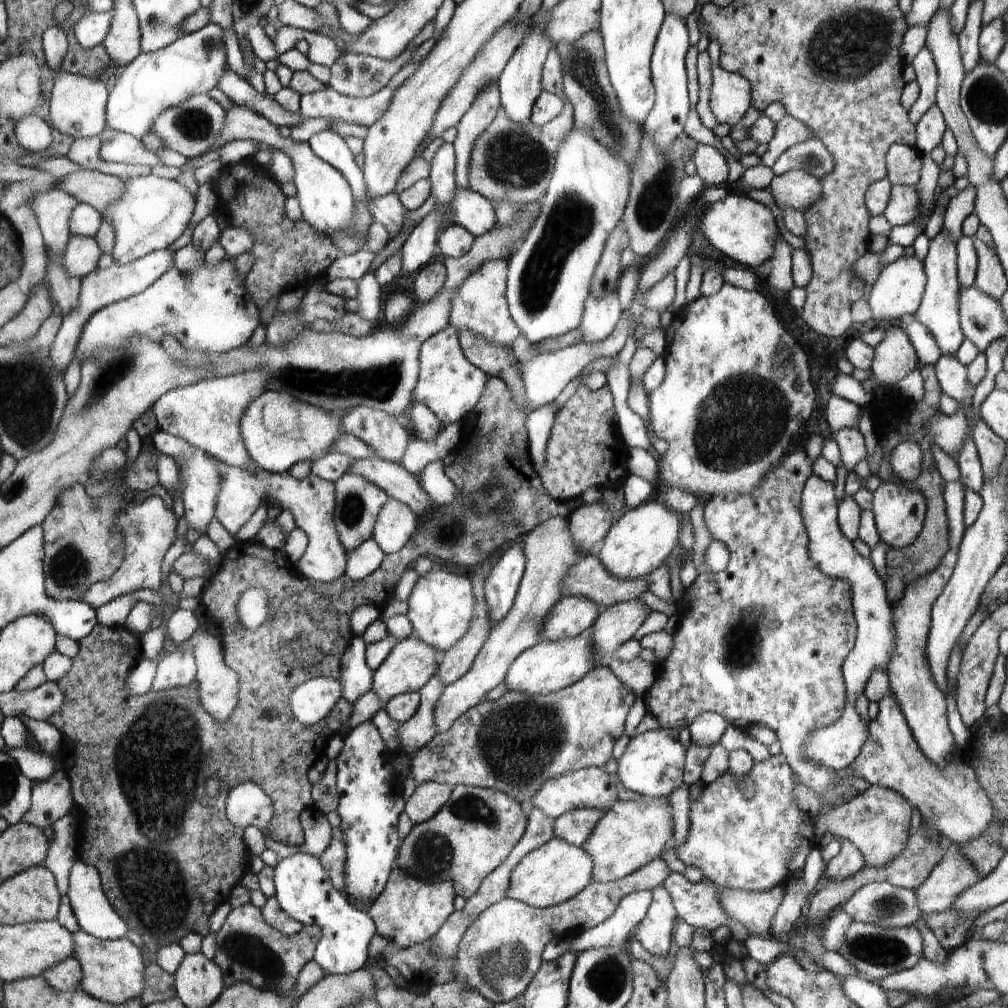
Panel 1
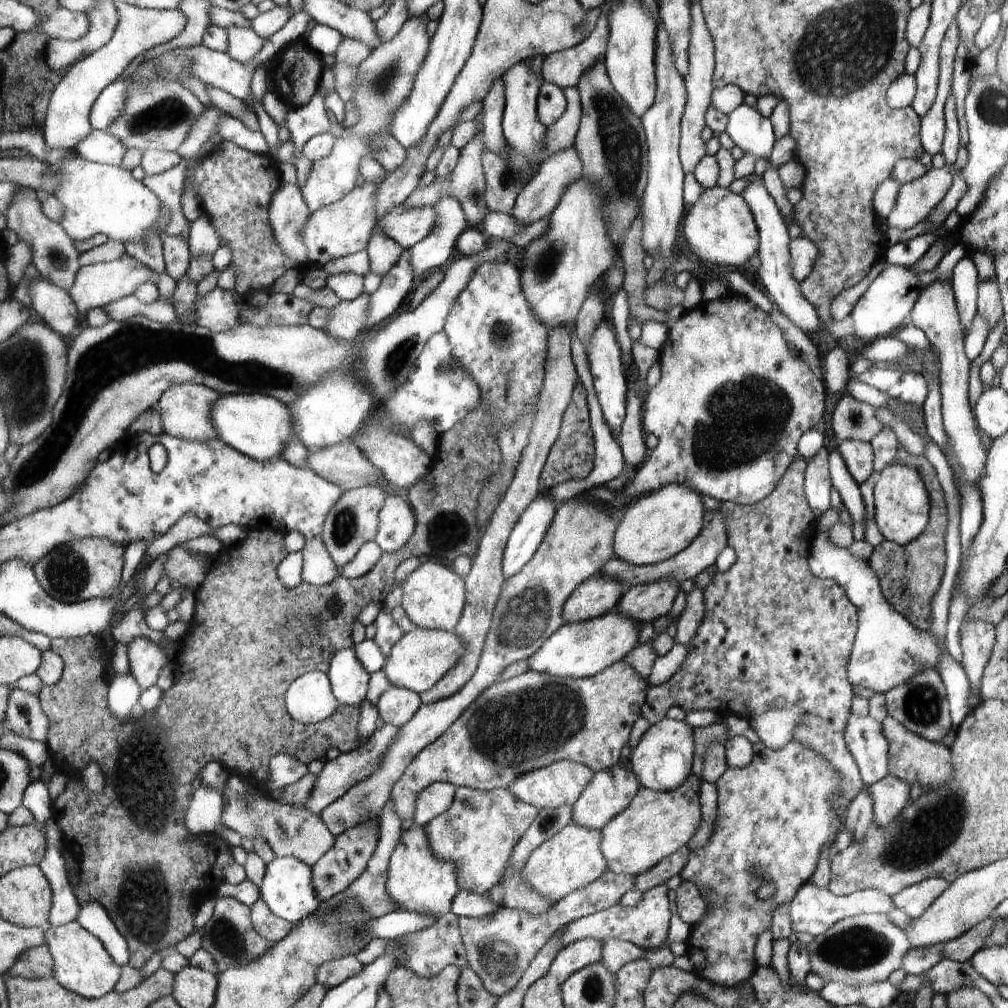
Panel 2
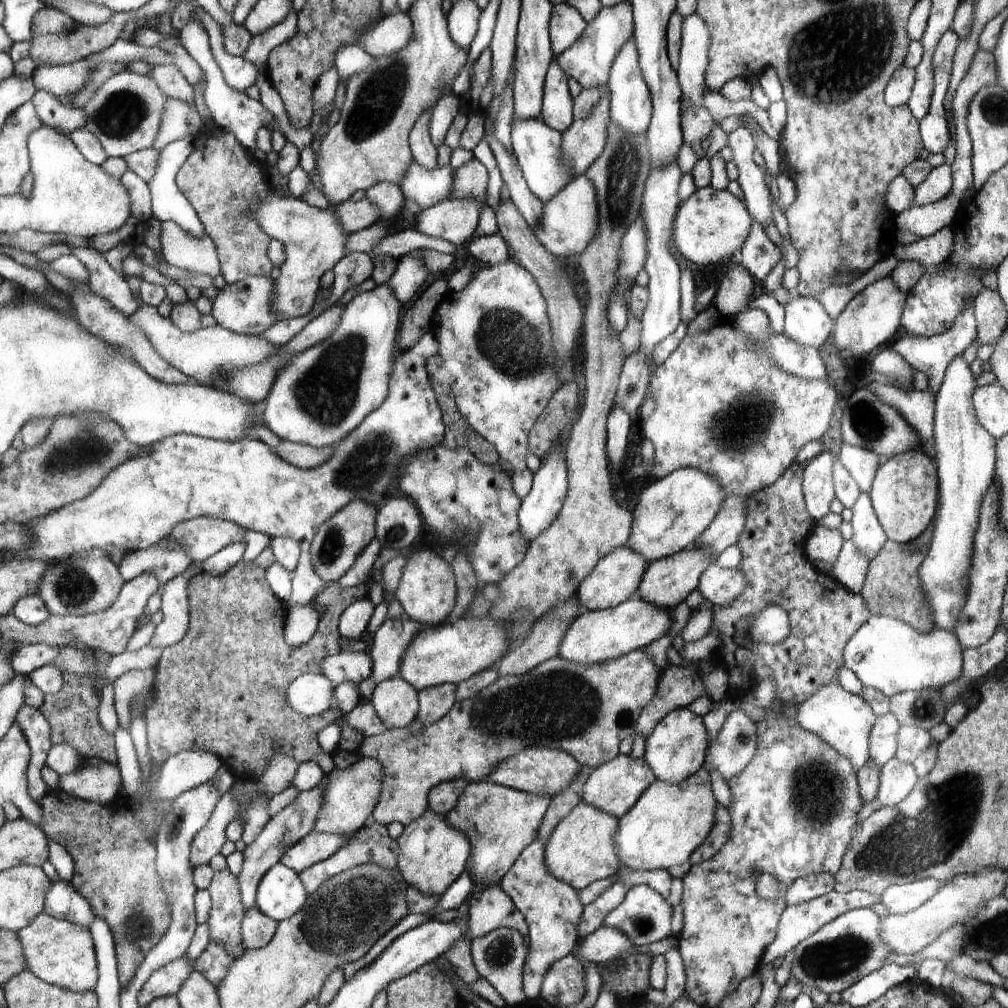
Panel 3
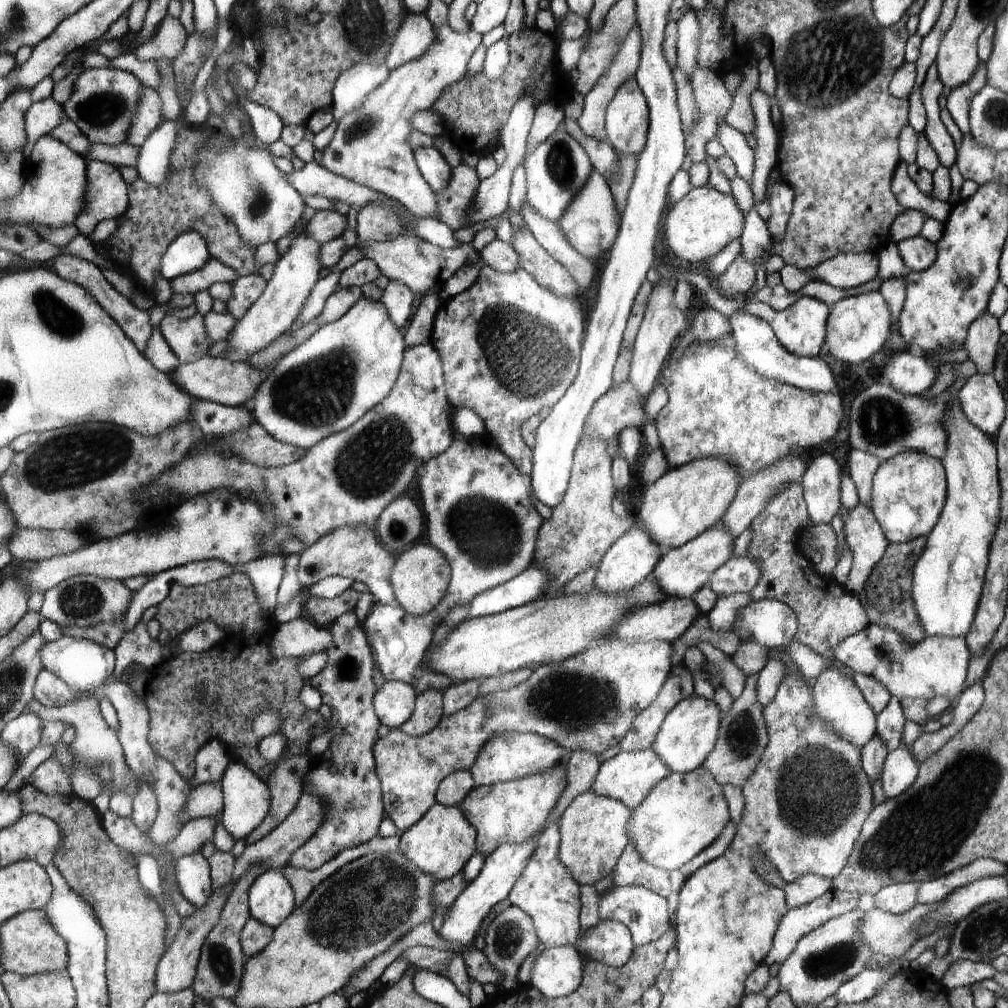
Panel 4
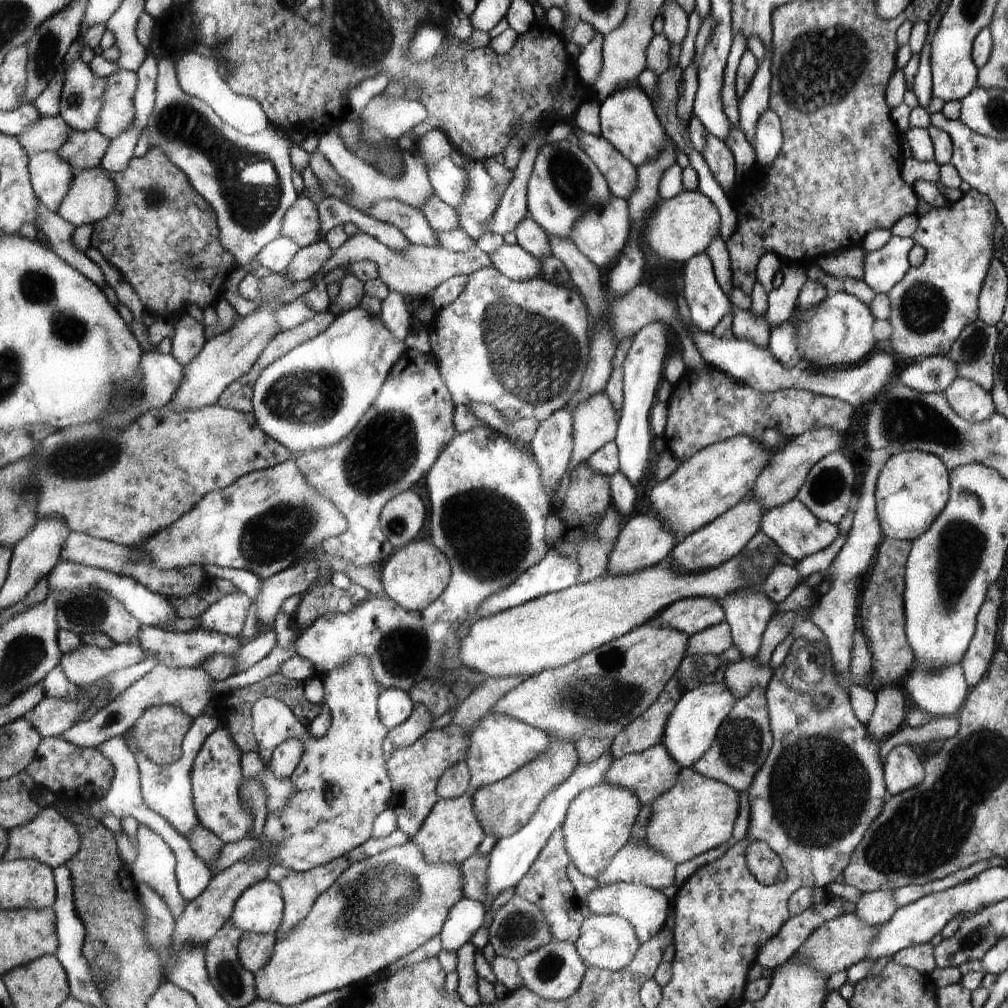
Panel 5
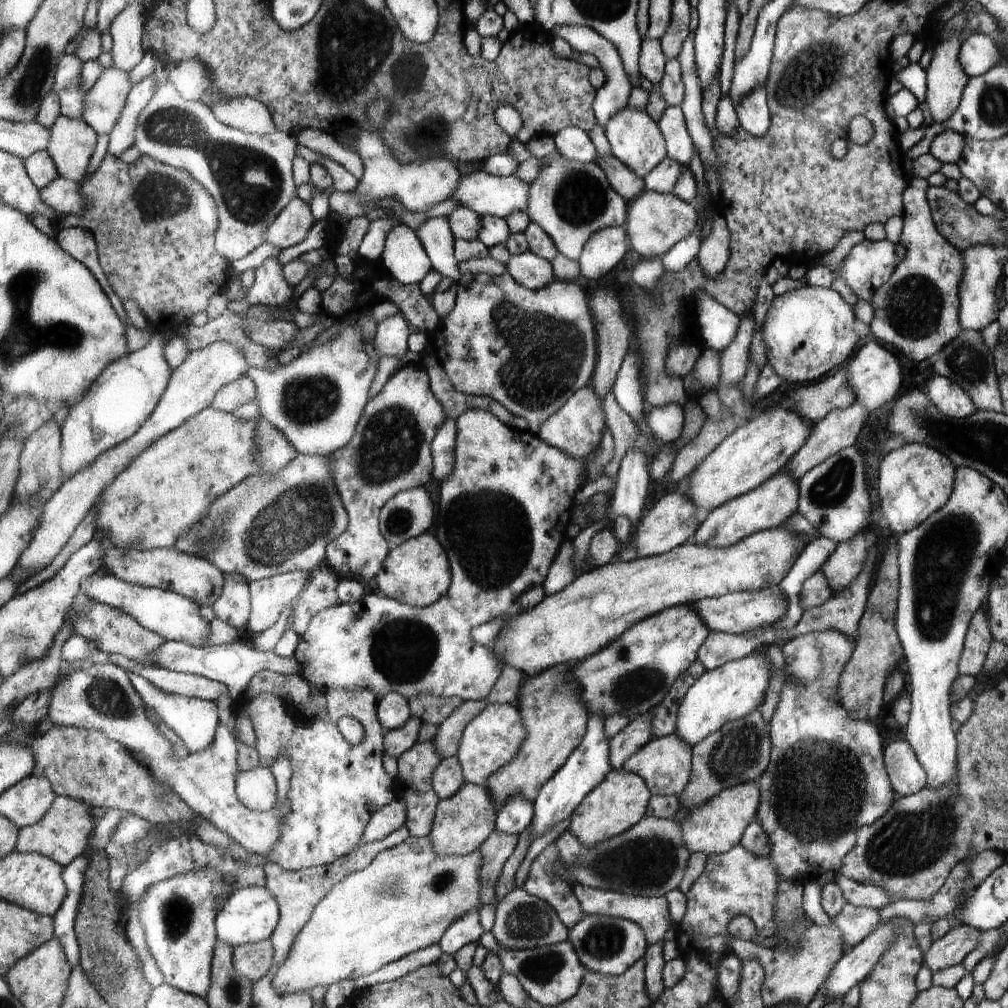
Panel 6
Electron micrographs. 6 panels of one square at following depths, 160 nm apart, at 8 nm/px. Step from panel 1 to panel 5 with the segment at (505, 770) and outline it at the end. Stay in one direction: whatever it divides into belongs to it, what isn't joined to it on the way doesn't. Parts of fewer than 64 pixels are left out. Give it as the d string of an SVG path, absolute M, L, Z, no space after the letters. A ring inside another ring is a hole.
M640 625L560 669L546 669L533 677L524 678L515 689L497 700L493 710L537 726L550 737L574 742L584 736L612 741L632 720L642 716L654 704L666 682L677 674L679 664L685 657L688 637L688 634L671 627ZM450 723L444 728L430 729L413 745L394 746L388 756L388 773L393 782L395 799L390 801L391 809L397 816L397 828L408 838L416 836L423 823L437 804L437 786L442 776L454 765L468 756L470 732L460 725Z

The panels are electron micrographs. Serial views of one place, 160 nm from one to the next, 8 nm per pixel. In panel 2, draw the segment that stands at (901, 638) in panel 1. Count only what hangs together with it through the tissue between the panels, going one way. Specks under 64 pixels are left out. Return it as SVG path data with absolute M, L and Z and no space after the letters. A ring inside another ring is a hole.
M932 667L916 671L906 682L893 686L883 693L888 715L898 719L902 726L907 727L914 734L921 735L933 743L942 743L950 724L948 712L949 700L946 700L947 692L944 692L941 674Z

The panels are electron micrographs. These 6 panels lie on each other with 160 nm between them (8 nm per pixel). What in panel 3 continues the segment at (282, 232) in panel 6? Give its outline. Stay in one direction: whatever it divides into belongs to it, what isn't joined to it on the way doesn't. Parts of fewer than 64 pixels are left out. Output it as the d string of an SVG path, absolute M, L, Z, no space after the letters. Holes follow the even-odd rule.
M350 198L333 208L333 212L337 212L341 223L350 234L376 224L381 216L374 203L366 198L360 201L352 201Z

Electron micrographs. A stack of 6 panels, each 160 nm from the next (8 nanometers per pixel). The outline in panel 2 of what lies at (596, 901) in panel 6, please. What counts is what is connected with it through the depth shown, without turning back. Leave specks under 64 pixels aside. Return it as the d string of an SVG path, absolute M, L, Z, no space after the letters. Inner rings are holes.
M664 883L645 891L640 906L636 908L626 908L618 903L609 909L568 923L561 932L561 946L568 946L580 939L600 940L601 938L614 937L623 938L646 950L649 948L660 949L668 938L668 924L670 924L670 906L668 906L668 898L666 898L666 894L668 894L666 885Z

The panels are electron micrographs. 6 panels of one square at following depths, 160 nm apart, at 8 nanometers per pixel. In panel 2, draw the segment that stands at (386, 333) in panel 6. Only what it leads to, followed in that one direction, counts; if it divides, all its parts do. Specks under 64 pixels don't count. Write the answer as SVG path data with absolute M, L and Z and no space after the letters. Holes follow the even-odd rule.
M440 195L432 208L437 214L436 224L420 242L410 248L412 268L415 270L417 282L432 271L439 269L450 258L456 239L469 226L461 202L454 195Z

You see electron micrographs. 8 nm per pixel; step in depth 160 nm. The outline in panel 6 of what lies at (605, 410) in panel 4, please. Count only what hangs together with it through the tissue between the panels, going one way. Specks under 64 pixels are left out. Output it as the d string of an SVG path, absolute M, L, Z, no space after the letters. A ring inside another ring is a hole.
M586 386L585 389L578 390L554 414L549 421L541 426L539 435L542 440L549 444L549 446L557 447L558 450L566 450L566 454L573 455L574 458L584 458L589 456L592 450L599 448L602 440L602 434L606 430L606 420L604 420L604 412L602 412L602 402L591 386Z

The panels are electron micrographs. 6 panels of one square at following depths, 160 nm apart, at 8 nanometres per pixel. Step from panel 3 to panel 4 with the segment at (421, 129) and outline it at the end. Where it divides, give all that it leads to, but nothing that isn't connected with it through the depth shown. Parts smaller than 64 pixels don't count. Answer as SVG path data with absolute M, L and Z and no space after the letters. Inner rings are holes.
M420 146L415 153L417 167L420 168L421 175L433 191L442 190L444 186L448 186L448 178L452 170L448 162L444 160L444 156L436 148L430 148L430 146Z

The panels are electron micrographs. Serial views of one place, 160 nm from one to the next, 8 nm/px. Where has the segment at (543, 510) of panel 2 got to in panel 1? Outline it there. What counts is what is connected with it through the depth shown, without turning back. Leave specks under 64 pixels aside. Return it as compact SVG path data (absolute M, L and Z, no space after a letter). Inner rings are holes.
M519 537L503 554L486 581L485 594L489 600L490 619L493 626L500 624L504 614L514 604L516 592L525 570L526 558Z

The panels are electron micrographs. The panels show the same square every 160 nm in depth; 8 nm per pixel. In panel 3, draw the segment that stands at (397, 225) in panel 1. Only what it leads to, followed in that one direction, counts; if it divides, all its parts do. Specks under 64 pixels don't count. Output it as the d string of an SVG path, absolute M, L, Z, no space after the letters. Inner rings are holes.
M446 199L421 210L414 224L420 234L460 246L473 238L479 219L479 204L473 199Z

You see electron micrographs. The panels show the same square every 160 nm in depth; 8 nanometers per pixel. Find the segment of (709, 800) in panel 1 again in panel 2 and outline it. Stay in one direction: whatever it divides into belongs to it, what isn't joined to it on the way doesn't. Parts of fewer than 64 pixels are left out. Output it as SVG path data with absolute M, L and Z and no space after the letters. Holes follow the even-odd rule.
M794 740L777 751L759 741L753 744L753 751L754 756L747 767L728 767L715 782L718 799L715 832L701 849L689 851L688 860L679 874L699 890L711 890L711 900L704 897L708 907L706 916L691 927L684 943L686 955L694 963L693 973L698 978L723 987L740 986L753 976L756 970L756 938L766 926L770 926L776 906L782 902L792 902L800 886L812 880L820 850L827 842L831 842L831 848L834 848L836 835L843 828L844 817L837 814L833 798L841 793L844 784L840 772L825 756ZM754 868L760 871L754 874ZM769 884L775 886L774 894L769 899L759 899L757 890Z

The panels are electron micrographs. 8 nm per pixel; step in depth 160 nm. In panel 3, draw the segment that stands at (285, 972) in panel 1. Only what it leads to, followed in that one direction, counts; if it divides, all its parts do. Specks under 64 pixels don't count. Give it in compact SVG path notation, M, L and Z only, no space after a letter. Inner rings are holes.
M227 868L217 873L209 891L214 901L208 922L211 940L224 943L235 959L242 958L247 948L242 938L246 910L242 902L240 879Z

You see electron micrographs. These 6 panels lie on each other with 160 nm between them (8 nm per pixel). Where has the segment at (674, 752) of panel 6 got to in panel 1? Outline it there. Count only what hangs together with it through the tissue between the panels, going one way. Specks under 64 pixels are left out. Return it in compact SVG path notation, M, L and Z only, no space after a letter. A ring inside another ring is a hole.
M578 808L570 810L555 820L555 838L565 839L573 846L583 846L584 842L592 836L592 830L606 812L594 810L594 808Z

